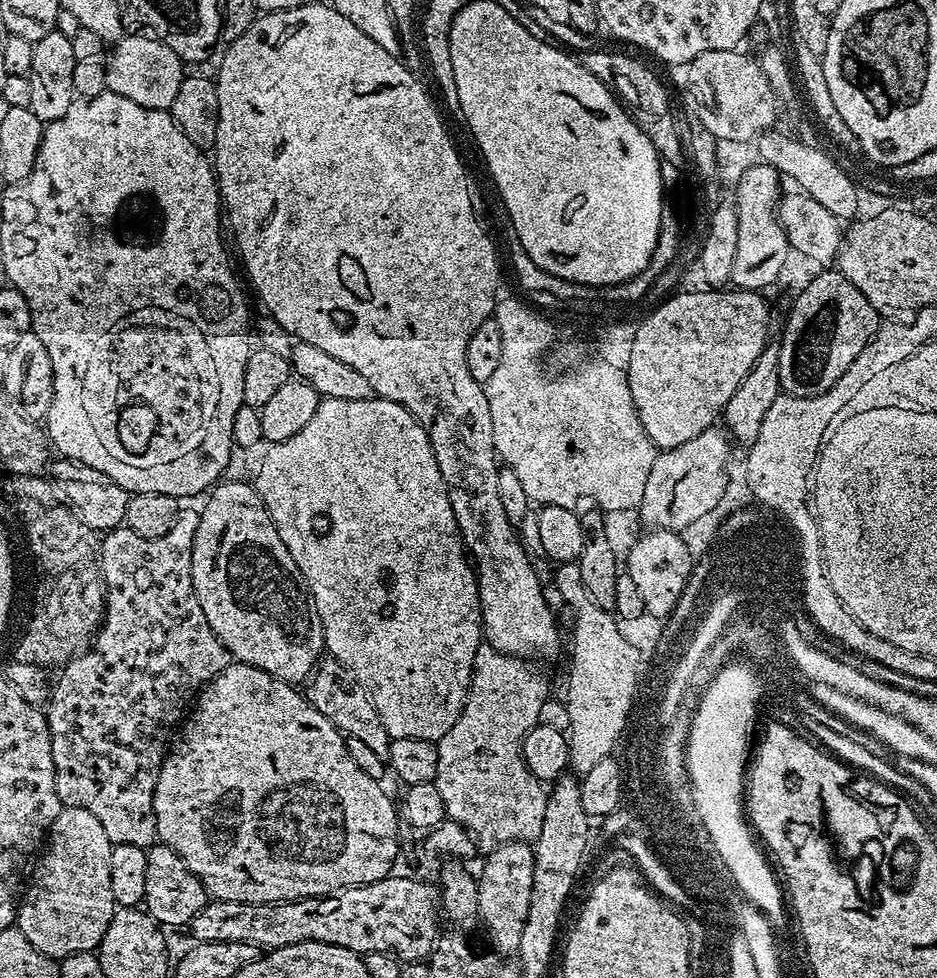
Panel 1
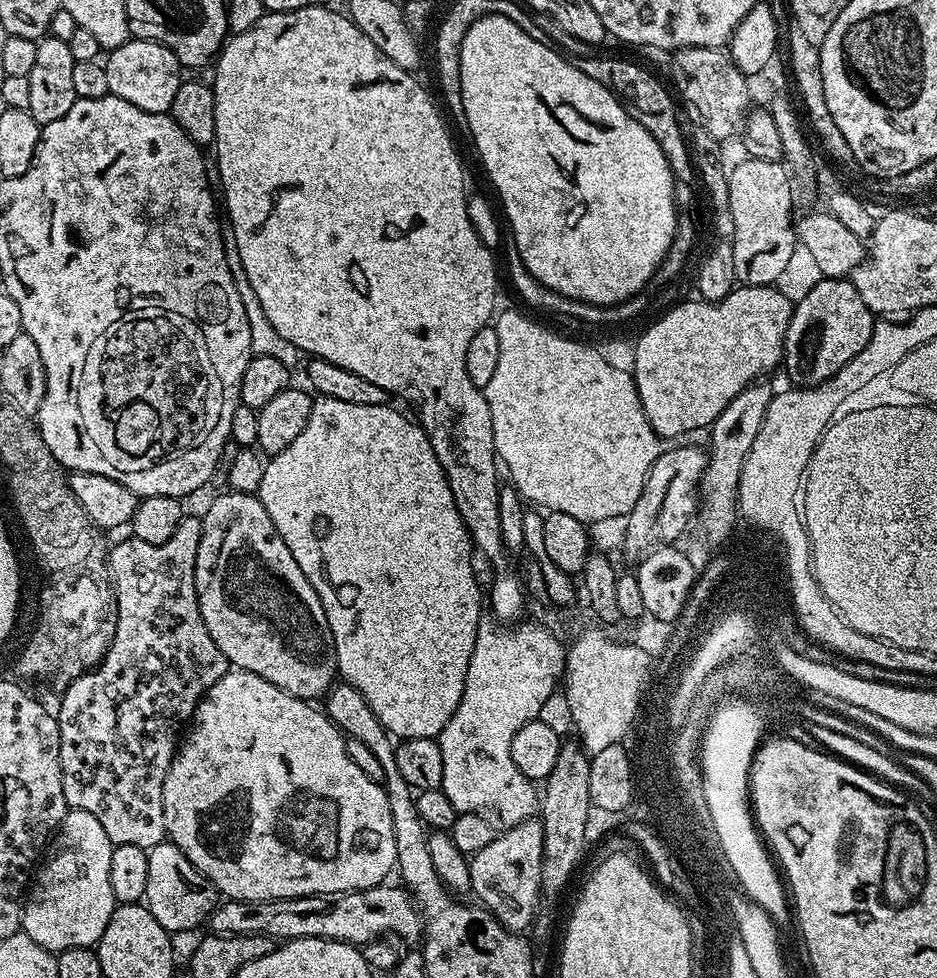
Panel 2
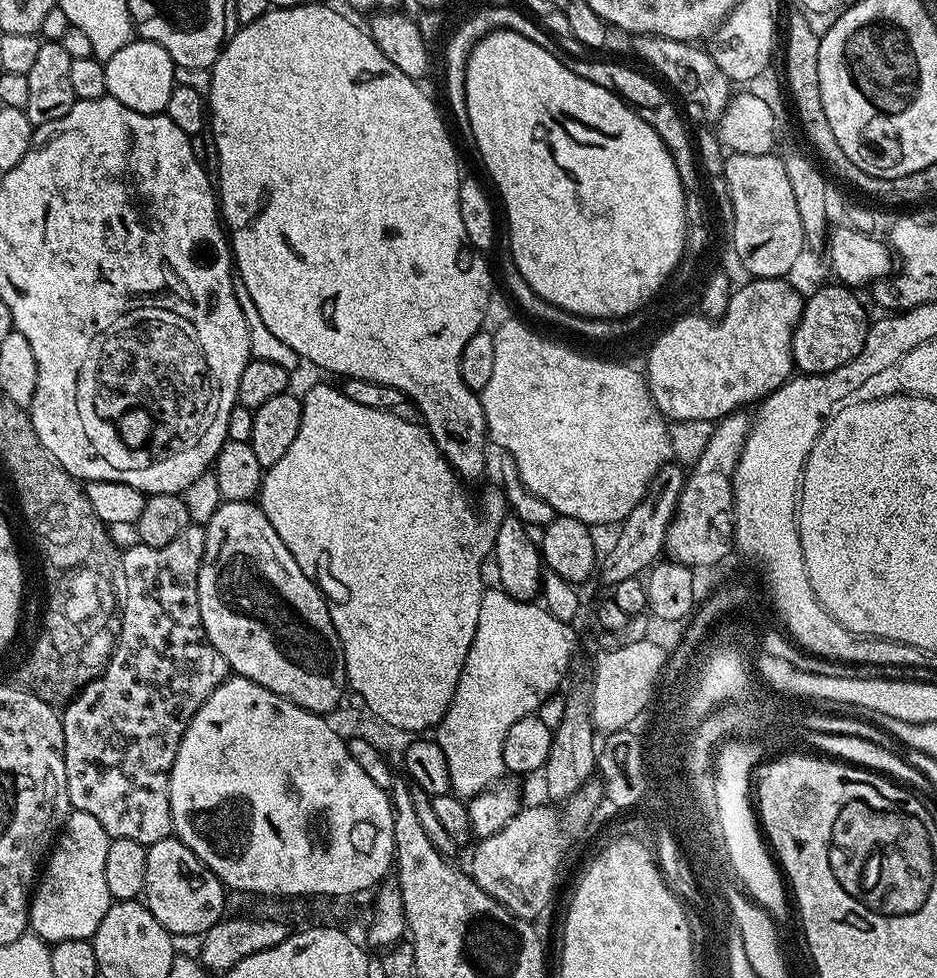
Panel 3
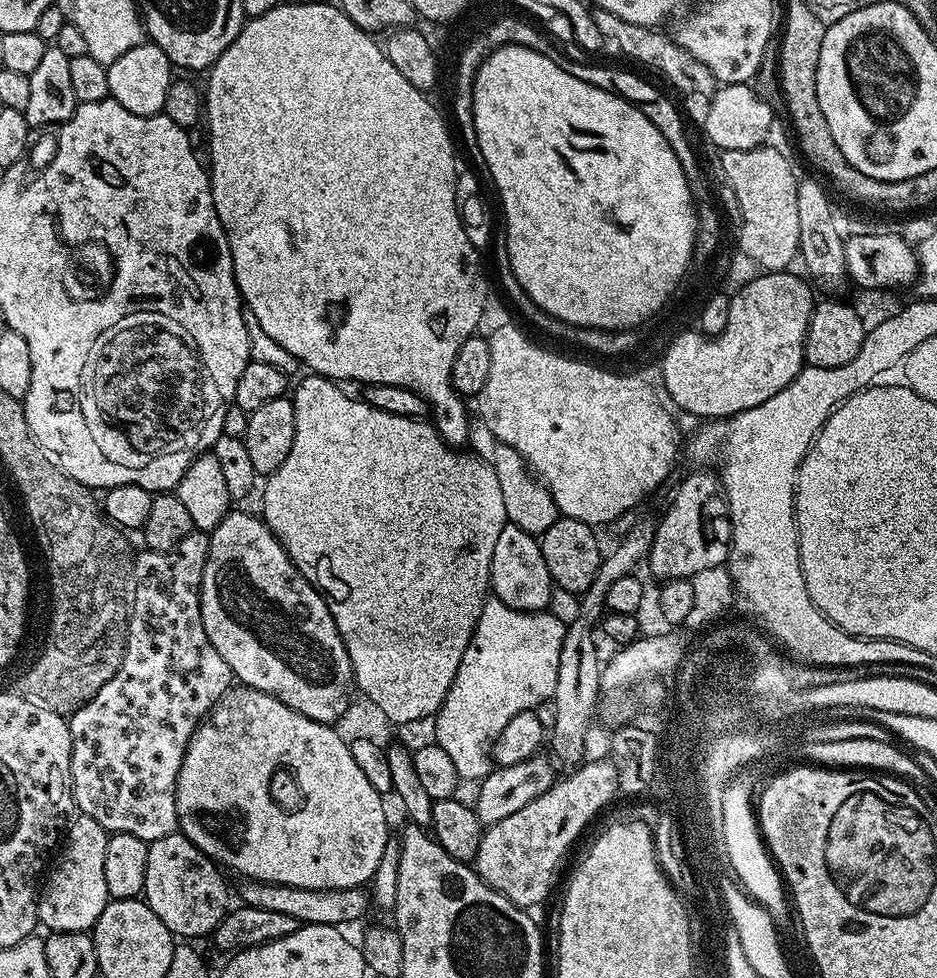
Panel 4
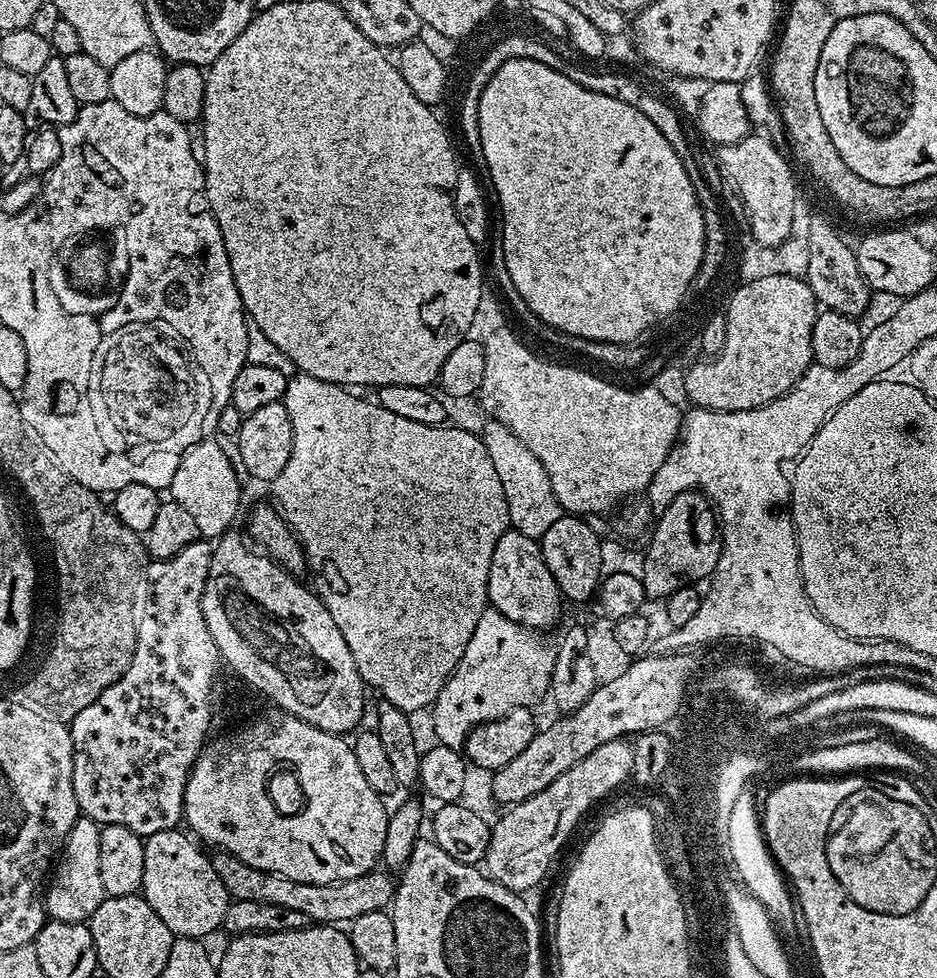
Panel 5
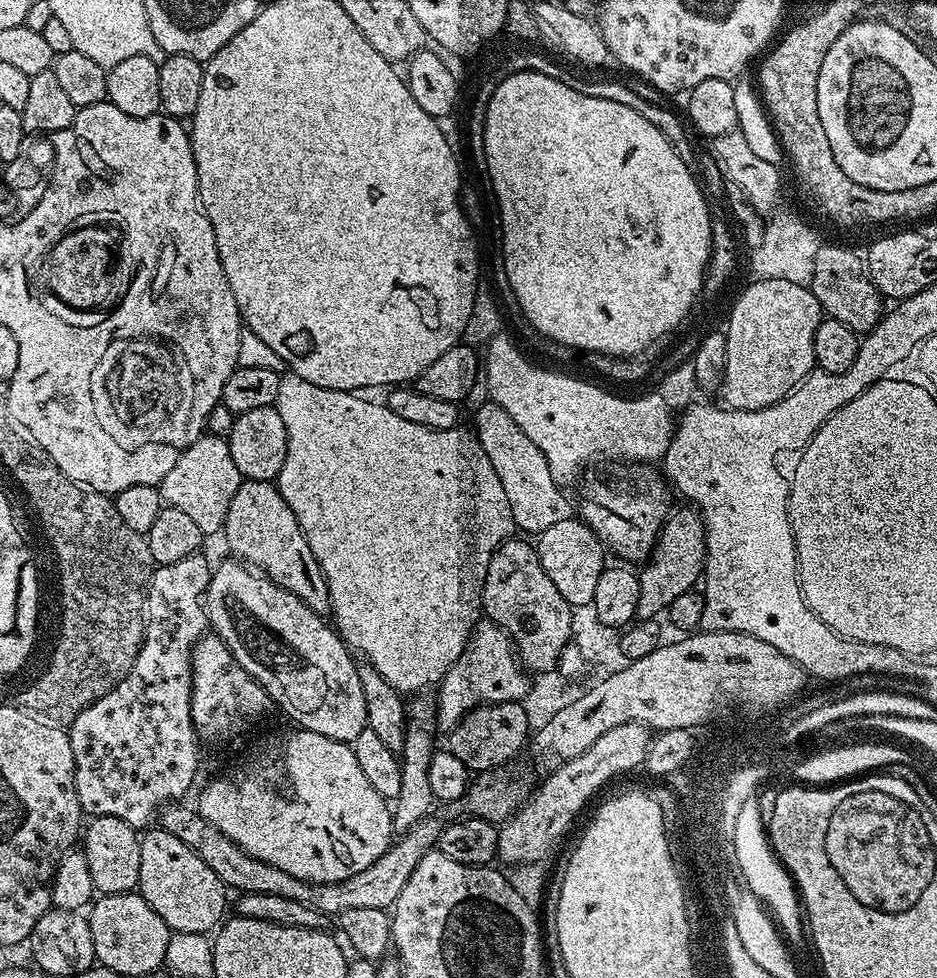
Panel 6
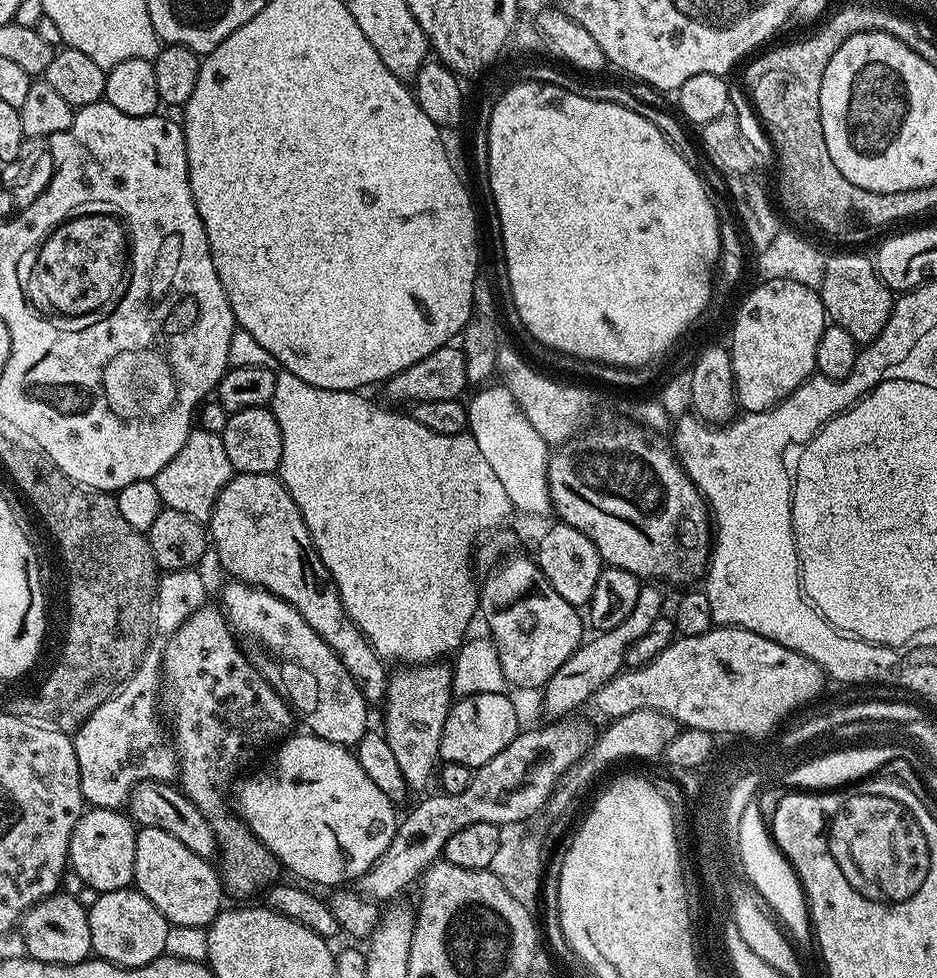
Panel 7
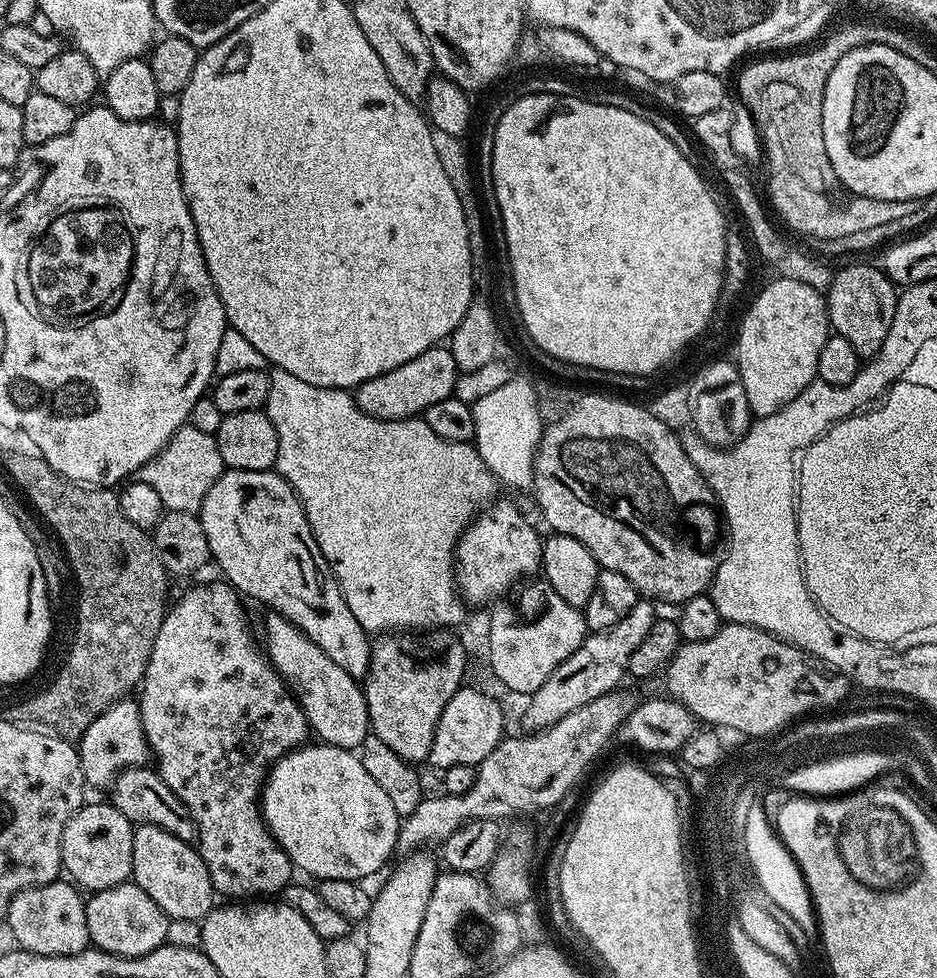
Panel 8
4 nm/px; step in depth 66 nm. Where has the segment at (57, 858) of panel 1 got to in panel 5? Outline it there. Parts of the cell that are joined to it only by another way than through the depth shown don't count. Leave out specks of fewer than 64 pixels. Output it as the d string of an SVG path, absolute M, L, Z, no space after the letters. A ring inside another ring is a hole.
M81 815L74 822L44 892L44 910L51 919L58 922L85 923L92 919L94 910L98 910L100 903L105 900L102 866L98 863L100 829L101 825L95 824L89 816Z

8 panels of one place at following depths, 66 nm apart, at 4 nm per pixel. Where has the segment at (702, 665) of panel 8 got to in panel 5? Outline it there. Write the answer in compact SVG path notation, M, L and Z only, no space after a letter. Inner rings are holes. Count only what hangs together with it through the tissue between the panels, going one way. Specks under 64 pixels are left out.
M649 654L633 659L629 668L608 681L597 683L596 689L582 706L561 715L548 730L537 731L535 738L506 766L495 769L492 796L500 806L521 804L526 798L546 790L554 778L566 774L570 766L582 762L586 754L594 754L598 746L627 737L627 732L648 732L663 729L677 719L688 683L692 680L692 660L688 654Z

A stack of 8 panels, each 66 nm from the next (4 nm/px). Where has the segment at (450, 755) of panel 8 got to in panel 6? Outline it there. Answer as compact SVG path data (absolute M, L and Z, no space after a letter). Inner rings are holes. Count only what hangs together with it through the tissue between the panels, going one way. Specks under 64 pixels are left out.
M511 700L501 704L482 704L480 707L470 710L458 722L456 728L451 729L447 747L454 754L454 758L462 758L462 762L469 770L476 774L483 774L491 769L507 765L520 751L525 751L530 740L530 729L527 722L527 711L523 703Z

